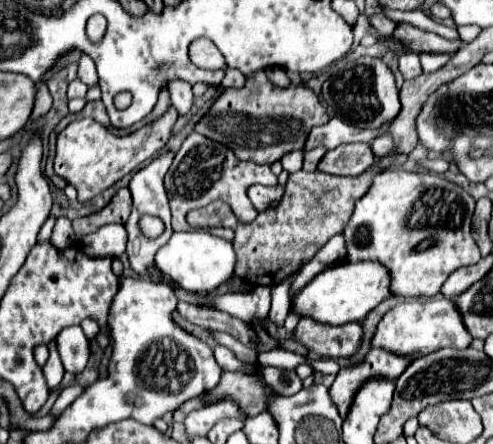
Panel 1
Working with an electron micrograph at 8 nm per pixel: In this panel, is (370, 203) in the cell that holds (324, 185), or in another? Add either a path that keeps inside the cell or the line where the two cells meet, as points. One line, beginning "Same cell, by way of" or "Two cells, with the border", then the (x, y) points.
Two cells, with the border (343, 235), (349, 220), (352, 218), (355, 204), (369, 191), (375, 176), (381, 173), (382, 170)

